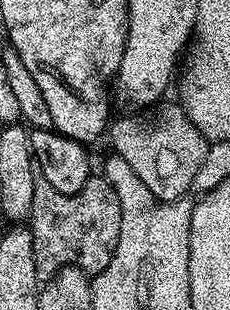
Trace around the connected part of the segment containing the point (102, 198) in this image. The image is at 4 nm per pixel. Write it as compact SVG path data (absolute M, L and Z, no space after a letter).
M38 172L33 176L33 204L29 229L35 249L35 267L40 279L52 278L66 266L75 266L88 276L101 273L113 260L119 235L117 192L102 176L88 178L75 194L62 194Z

